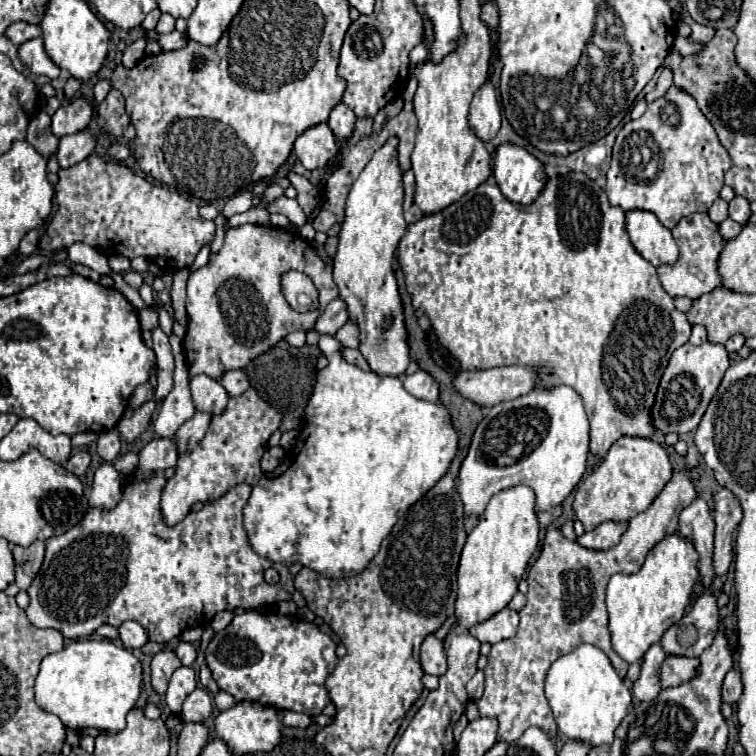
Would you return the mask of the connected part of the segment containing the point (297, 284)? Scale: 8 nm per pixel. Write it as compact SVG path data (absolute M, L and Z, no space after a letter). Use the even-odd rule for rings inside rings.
M286 272L282 280L282 292L296 312L312 312L318 308L318 292L312 280L302 272Z

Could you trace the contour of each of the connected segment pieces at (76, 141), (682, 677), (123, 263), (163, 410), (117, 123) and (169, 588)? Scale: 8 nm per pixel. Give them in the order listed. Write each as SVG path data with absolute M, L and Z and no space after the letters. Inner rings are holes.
M90 130L64 136L60 138L60 146L58 146L58 162L62 168L68 168L88 158L94 152L94 148L96 148L96 136Z
M666 656L666 660L660 666L660 686L662 690L680 686L692 678L698 676L700 668L700 658L690 658L690 656Z
M122 255L111 256L108 259L109 267L114 272L126 272L131 269L131 262Z
M170 336L172 352L176 358L176 372L174 372L174 388L172 392L162 400L158 408L158 416L154 418L154 432L158 436L174 436L176 430L192 418L192 412L196 412L192 396L188 392L188 364L182 350L182 340L178 336Z
M110 90L106 100L98 106L98 124L112 136L122 136L126 126L130 124L130 116L126 114L124 96L118 90Z
M158 470L154 472L152 476L148 478L128 478L122 486L122 498L120 502L116 504L116 508L112 510L102 510L102 508L90 508L84 518L74 526L70 528L66 534L62 536L56 536L56 538L48 538L46 540L46 558L44 558L44 564L40 568L40 572L36 574L34 582L30 584L28 588L28 596L30 596L30 606L26 608L26 614L28 614L28 620L38 626L38 628L54 628L54 630L60 630L68 640L78 640L78 638L84 638L84 636L90 636L98 626L102 624L110 624L110 626L120 626L122 622L126 620L134 620L138 624L144 626L146 634L148 634L148 640L150 642L158 642L158 644L166 644L170 642L172 638L180 636L184 630L188 628L194 628L194 626L208 626L210 620L214 618L214 614L222 612L222 610L234 610L234 608L244 608L244 610L256 610L256 608L262 608L262 606L270 606L270 604L276 604L280 600L290 600L292 594L294 594L294 576L290 574L288 566L286 564L272 564L268 558L262 558L260 554L254 552L254 548L250 546L248 542L248 534L244 530L244 516L242 516L242 510L252 494L252 488L246 486L246 484L240 484L240 486L234 486L232 492L228 492L224 498L216 500L216 502L209 502L205 504L203 509L192 514L188 514L180 524L176 526L168 526L164 524L164 518L162 518L162 512L160 512L160 506L158 502L162 500L162 490L164 490L164 472ZM270 566L276 566L276 570L280 572L280 582L278 584L266 584L264 580L264 568L270 568Z

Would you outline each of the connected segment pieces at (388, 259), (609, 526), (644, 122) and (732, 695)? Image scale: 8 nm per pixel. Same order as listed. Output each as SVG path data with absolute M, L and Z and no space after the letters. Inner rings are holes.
M390 138L374 152L368 166L352 184L346 200L346 218L340 230L340 244L334 256L334 282L340 290L352 320L360 330L358 350L366 358L370 370L378 376L398 378L410 366L408 330L404 324L404 306L398 292L392 260L400 238L408 224L402 216L402 174L396 160L396 138Z
M602 522L592 532L586 532L578 538L578 542L592 550L610 550L616 546L622 538L622 534L628 530L628 522Z
M670 88L664 98L654 100L642 118L626 122L620 134L616 136L612 162L608 170L606 194L612 206L620 206L622 210L648 210L656 214L660 224L666 228L674 228L682 216L690 216L694 212L706 212L712 202L718 198L724 186L724 174L730 168L730 156L726 148L720 144L712 124L704 118L704 114L696 108L696 100L678 88ZM632 132L648 132L660 148L660 168L658 172L648 172L648 158L640 160L640 164L620 164L620 156L626 150L632 150L628 140Z
M730 670L724 678L724 684L722 684L722 700L728 702L728 704L734 704L738 702L742 694L742 682L740 682L740 672L738 670Z

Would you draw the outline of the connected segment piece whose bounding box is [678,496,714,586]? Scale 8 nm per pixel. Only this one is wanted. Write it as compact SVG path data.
M696 496L688 506L682 508L678 518L678 532L696 544L700 552L700 578L704 586L712 584L712 540L714 540L714 518L708 502Z

